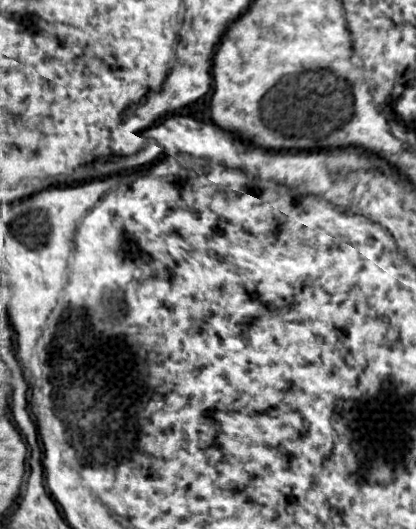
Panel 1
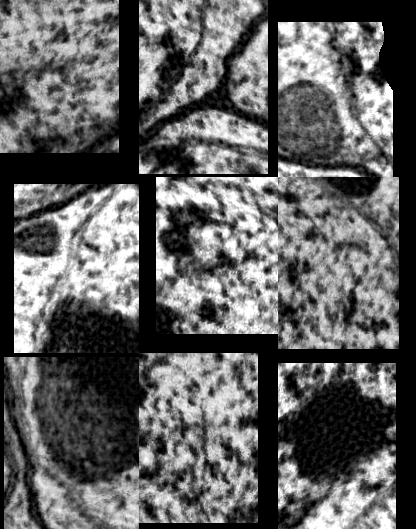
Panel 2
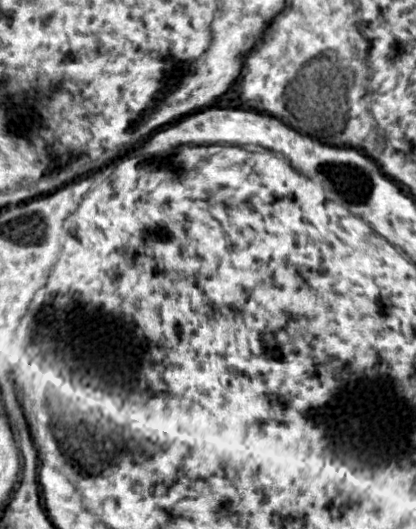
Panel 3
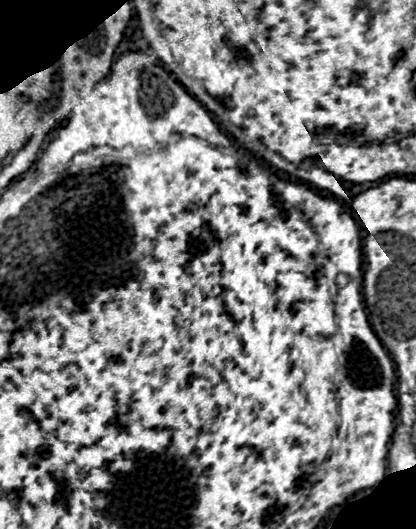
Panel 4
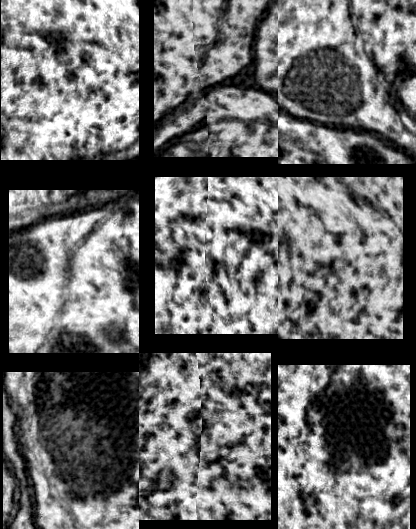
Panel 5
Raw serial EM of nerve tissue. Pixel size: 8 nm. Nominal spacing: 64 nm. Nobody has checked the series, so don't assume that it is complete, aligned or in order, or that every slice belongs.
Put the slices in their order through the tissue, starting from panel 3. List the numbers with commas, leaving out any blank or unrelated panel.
3, 2, 4, 5, 1

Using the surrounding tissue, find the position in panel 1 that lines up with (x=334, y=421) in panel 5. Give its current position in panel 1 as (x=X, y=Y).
(x=362, y=428)

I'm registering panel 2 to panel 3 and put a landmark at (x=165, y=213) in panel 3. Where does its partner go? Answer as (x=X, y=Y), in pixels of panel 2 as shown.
(x=202, y=194)

